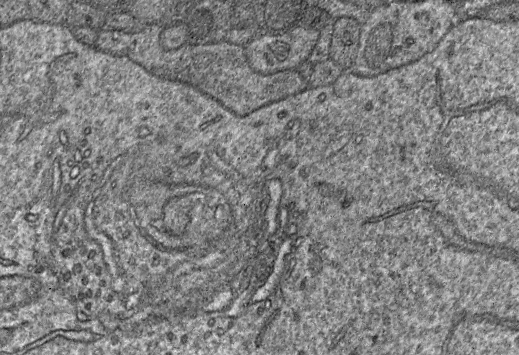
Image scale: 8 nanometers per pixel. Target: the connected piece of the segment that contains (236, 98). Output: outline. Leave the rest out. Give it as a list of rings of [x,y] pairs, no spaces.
[[[161,23],[140,26],[132,32],[102,28],[98,30],[94,47],[113,55],[126,56],[157,77],[190,84],[239,116],[245,116],[266,104],[282,100],[309,87],[309,82],[296,69],[268,75],[254,71],[248,64],[244,46],[225,40],[208,44],[186,42],[177,49],[167,50],[160,43],[162,29]]]

